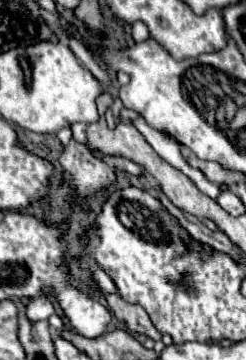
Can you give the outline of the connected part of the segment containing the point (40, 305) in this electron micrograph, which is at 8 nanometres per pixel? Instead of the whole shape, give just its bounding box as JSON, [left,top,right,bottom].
[26,295,54,323]

